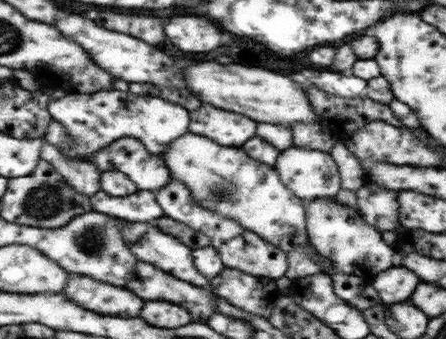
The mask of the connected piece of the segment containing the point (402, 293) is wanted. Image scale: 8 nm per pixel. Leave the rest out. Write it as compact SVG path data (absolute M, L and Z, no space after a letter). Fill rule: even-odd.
M388 268L376 276L374 288L378 290L382 302L394 304L410 298L418 282L418 276L406 268Z

